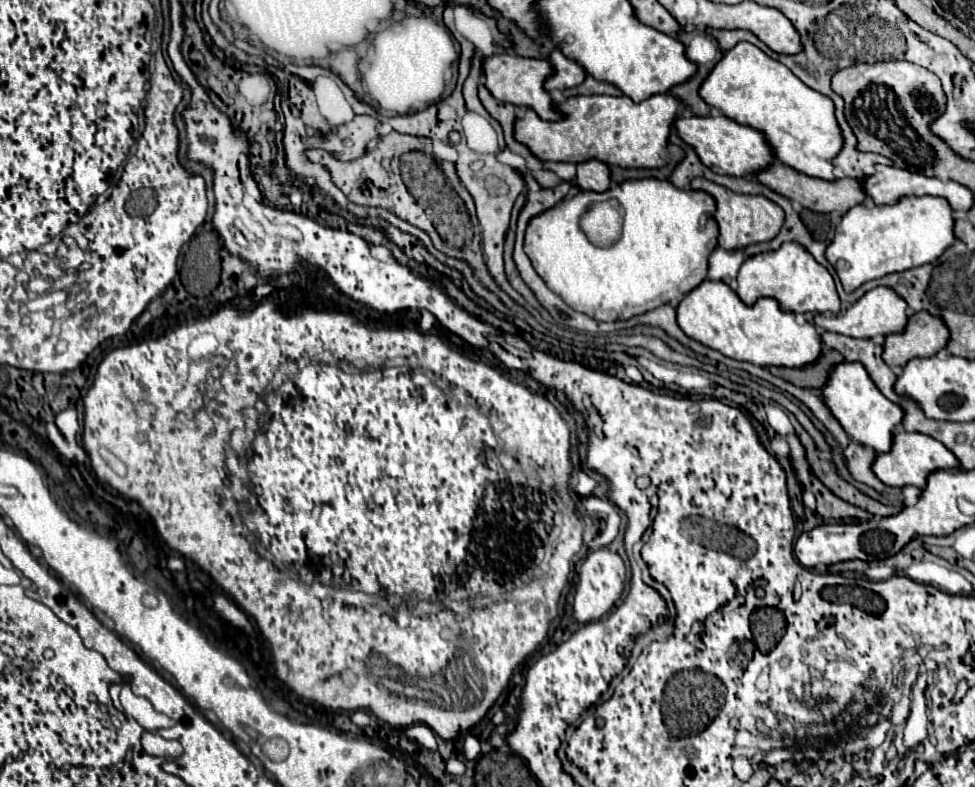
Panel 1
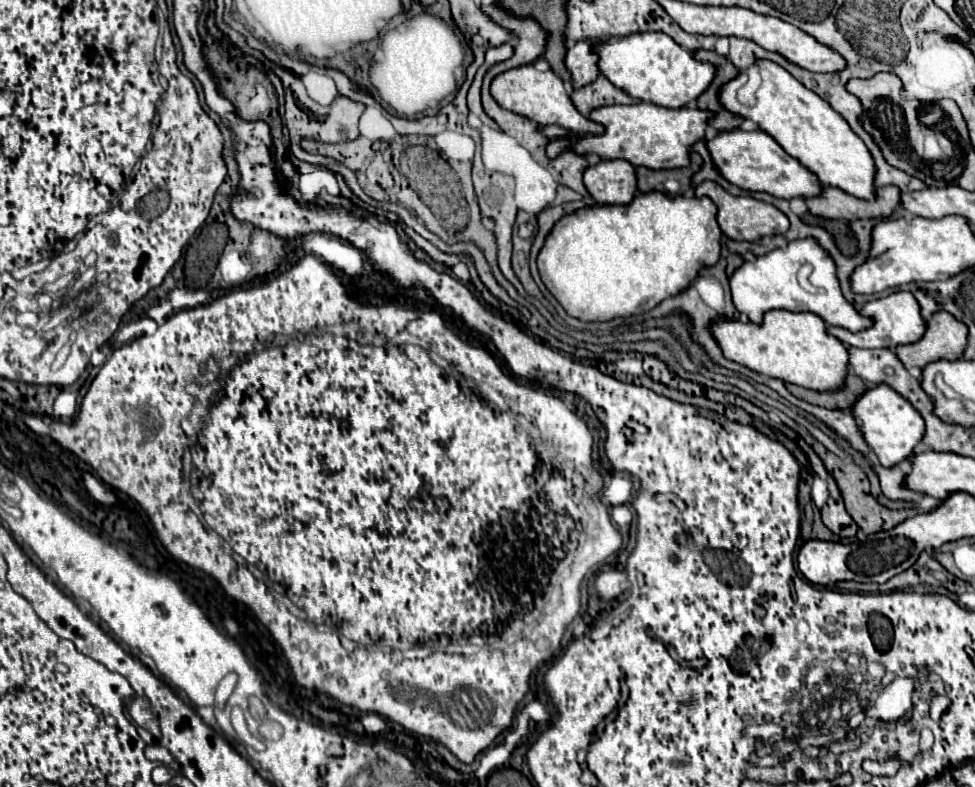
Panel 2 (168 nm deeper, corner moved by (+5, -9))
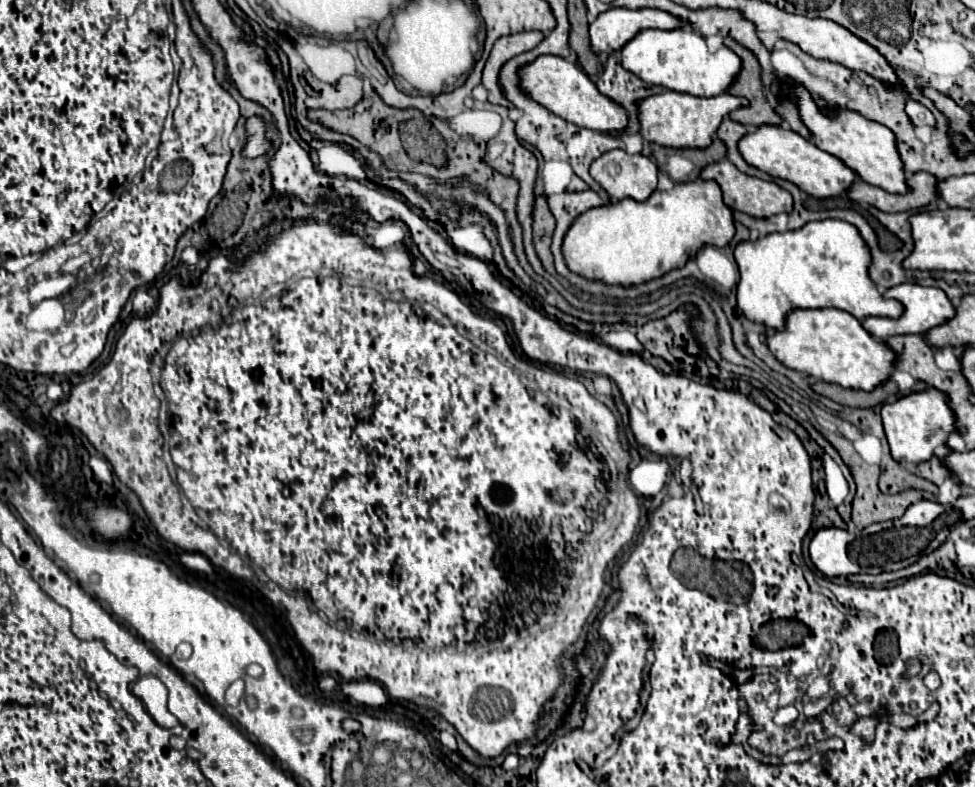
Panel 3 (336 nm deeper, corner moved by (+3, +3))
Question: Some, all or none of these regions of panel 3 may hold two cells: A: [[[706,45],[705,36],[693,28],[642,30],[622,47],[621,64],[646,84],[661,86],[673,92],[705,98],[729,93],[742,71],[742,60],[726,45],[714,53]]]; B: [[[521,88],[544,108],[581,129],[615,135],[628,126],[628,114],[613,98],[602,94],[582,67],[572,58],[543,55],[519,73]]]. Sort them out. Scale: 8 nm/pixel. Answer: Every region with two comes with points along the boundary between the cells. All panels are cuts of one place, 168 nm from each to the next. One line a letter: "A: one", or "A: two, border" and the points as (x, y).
A: one
B: one

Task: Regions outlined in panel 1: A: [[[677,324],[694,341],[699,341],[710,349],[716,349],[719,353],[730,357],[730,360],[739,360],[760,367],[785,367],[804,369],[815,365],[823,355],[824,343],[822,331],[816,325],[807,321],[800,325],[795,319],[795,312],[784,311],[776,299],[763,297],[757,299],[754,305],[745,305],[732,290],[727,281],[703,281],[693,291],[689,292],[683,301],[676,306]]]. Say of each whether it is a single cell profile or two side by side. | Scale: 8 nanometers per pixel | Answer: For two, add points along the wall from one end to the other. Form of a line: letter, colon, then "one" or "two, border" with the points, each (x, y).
A: one

